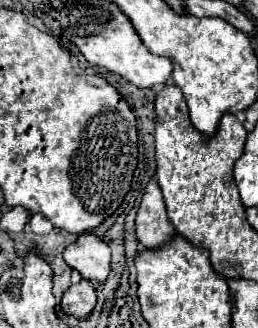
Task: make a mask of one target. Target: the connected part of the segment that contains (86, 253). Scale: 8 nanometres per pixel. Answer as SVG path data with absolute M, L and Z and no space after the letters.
M93 233L79 235L77 241L65 249L63 257L69 267L77 269L83 275L83 279L105 281L109 275L111 249Z

